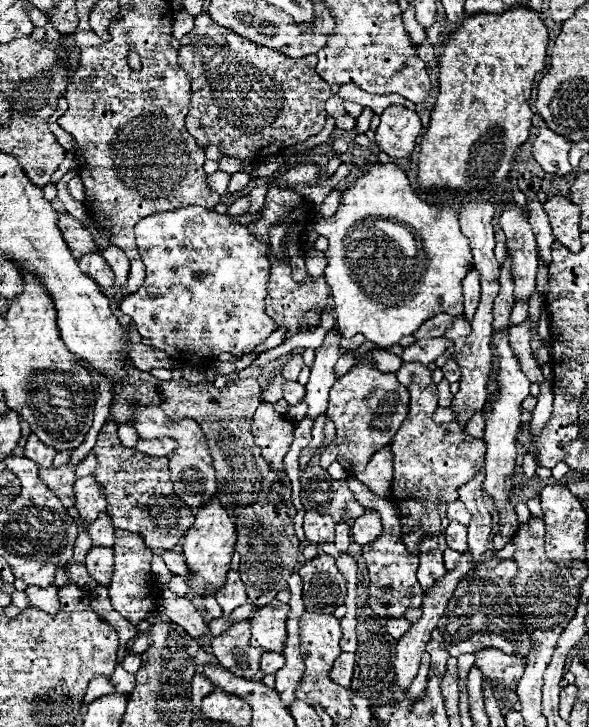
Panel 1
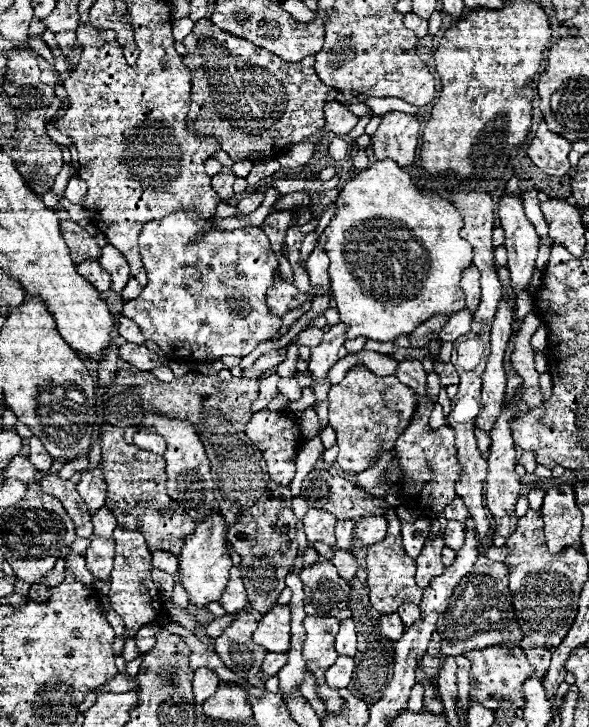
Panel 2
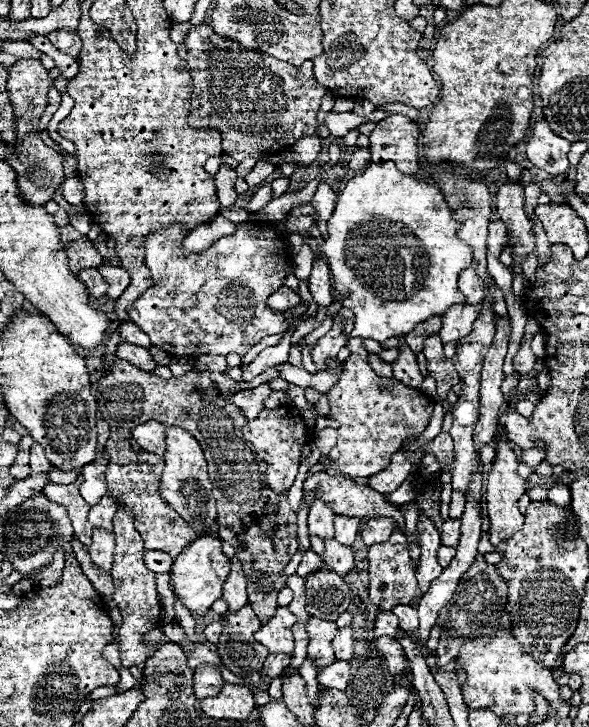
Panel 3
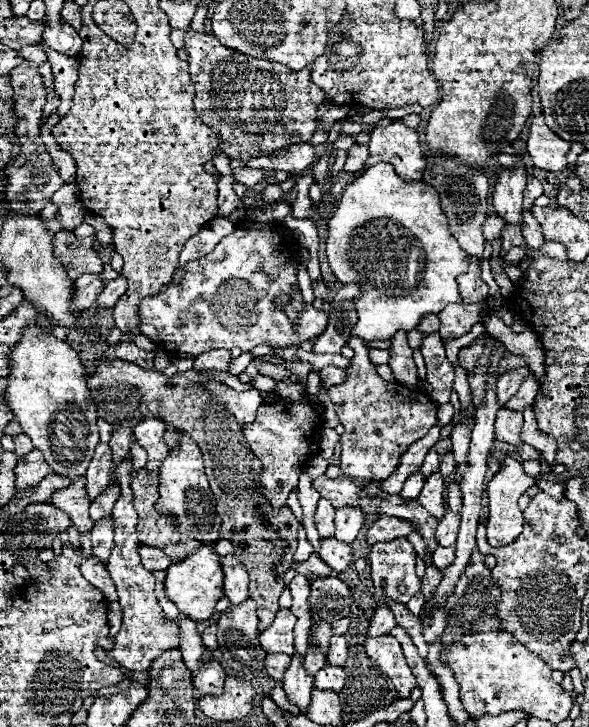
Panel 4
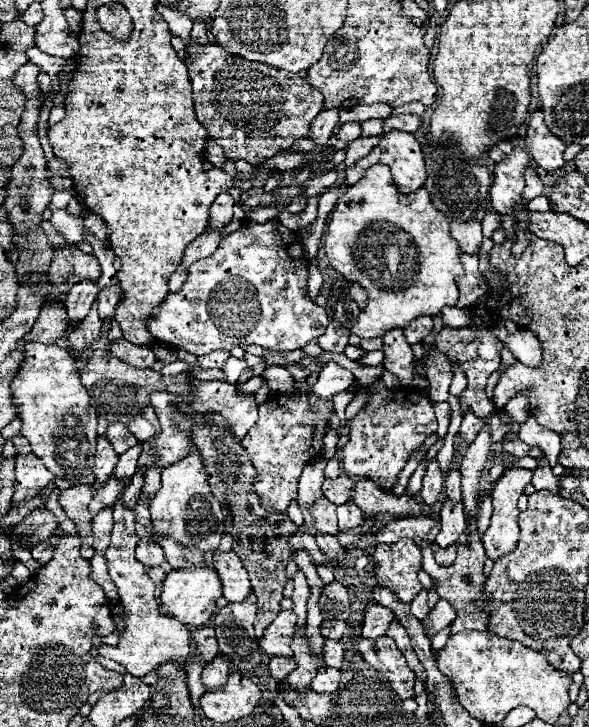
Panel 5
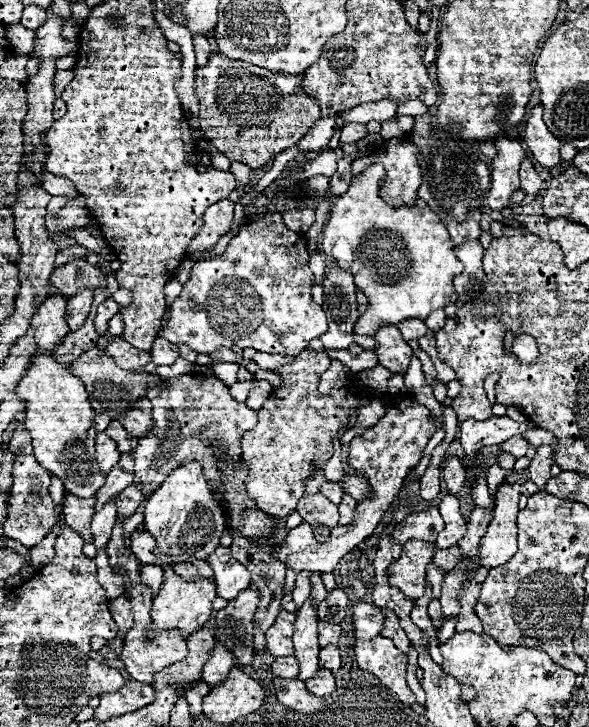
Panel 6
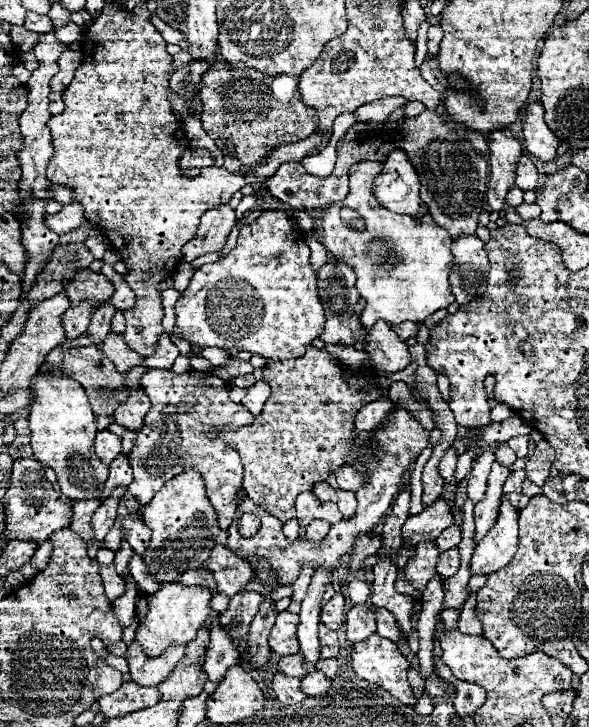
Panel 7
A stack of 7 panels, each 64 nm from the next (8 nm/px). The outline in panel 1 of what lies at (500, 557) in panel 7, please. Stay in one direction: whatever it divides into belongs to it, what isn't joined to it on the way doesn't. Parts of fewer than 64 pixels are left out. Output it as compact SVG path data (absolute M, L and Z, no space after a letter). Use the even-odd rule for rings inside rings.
M498 330L492 334L490 340L490 352L498 358L498 370L494 372L494 382L498 384L498 393L495 400L485 404L486 419L484 426L484 442L486 444L486 472L482 490L488 492L488 496L494 500L494 506L500 514L500 536L514 536L518 530L518 520L514 508L508 504L508 494L512 488L512 474L514 474L514 460L516 460L516 438L522 426L522 400L530 394L528 386L530 380L520 370L520 360L514 356L510 342L508 342L508 330Z

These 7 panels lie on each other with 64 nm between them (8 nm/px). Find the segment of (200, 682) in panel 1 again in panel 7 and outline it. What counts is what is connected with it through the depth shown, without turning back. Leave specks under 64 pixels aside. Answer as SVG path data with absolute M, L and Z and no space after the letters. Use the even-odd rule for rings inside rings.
M214 618L212 622L212 640L210 648L206 652L204 660L204 672L210 682L220 682L226 674L226 670L234 664L238 664L238 650L226 636L226 632L220 628L220 620Z

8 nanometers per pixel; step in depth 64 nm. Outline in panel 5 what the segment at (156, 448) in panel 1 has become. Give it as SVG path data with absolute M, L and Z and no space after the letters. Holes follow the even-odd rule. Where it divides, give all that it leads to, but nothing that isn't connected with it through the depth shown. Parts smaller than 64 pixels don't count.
M150 406L130 424L130 432L142 444L152 444L158 430L160 430L160 422L158 422L158 418L156 418L156 414L154 414L154 410ZM150 466L148 470L146 470L146 474L144 474L144 488L146 488L146 492L150 494L150 492L156 492L158 490L158 486L160 486L160 468L158 466Z

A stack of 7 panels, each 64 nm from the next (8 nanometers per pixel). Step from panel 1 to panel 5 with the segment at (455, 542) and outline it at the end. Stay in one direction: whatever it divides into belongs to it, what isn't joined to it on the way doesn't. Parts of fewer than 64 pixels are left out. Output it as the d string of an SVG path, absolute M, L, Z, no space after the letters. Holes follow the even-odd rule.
M446 500L440 508L440 532L434 540L434 544L440 548L446 548L446 546L454 544L460 538L460 534L464 534L464 530L466 530L464 506Z

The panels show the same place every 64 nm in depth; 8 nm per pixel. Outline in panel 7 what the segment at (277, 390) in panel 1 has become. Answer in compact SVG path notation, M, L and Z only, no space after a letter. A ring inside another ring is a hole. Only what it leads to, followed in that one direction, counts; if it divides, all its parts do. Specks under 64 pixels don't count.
M148 370L142 376L142 388L152 400L152 408L146 414L144 426L138 430L138 440L128 454L134 470L134 480L128 492L138 498L140 504L148 504L154 494L176 474L186 468L196 468L208 490L208 498L218 512L220 528L226 530L236 514L236 492L242 484L242 462L238 452L222 438L208 438L210 430L238 430L238 426L250 426L254 416L228 398L228 386L214 374L190 370L192 374L172 374L162 370Z

